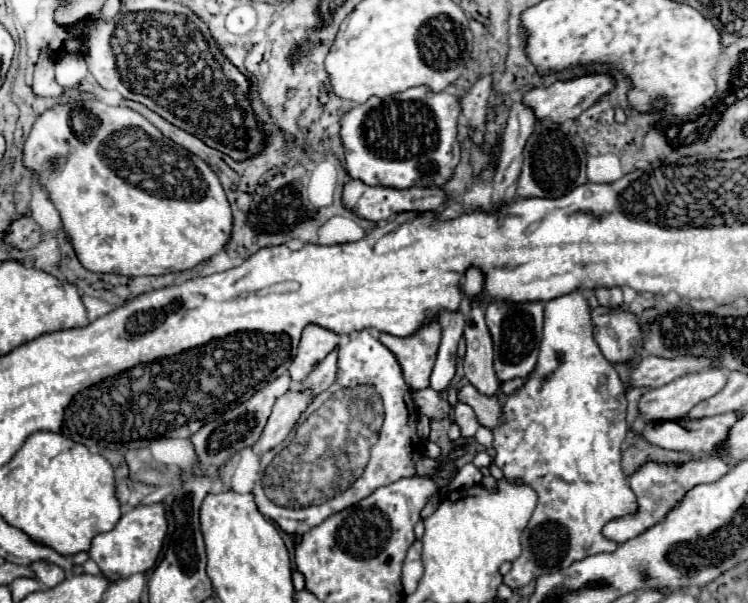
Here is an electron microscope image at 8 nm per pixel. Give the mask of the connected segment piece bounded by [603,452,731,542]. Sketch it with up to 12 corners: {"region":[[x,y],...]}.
{"region":[[719,454],[681,468],[643,464],[629,486],[639,510],[603,528],[631,540],[663,518],[697,484],[729,472]]}

